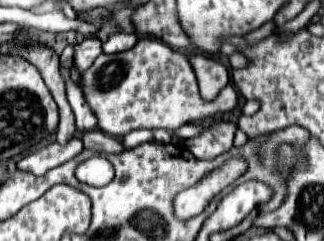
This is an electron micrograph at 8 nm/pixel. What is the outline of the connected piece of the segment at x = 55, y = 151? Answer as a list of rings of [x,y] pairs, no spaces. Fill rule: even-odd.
[[[71,138],[67,144],[51,142],[51,144],[43,146],[43,148],[35,150],[33,154],[21,158],[21,160],[17,162],[17,168],[41,176],[41,174],[45,174],[47,170],[57,168],[57,166],[61,166],[63,162],[71,160],[71,158],[77,156],[81,150],[83,150],[83,142],[77,140],[77,138]]]

